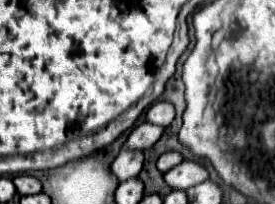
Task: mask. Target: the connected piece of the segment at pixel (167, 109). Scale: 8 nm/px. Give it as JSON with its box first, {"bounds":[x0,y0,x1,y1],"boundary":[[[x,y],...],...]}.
{"bounds":[147,102,175,126],"boundary":[[[155,102],[147,110],[147,122],[159,124],[159,126],[169,126],[175,118],[175,106],[171,102]]]}

